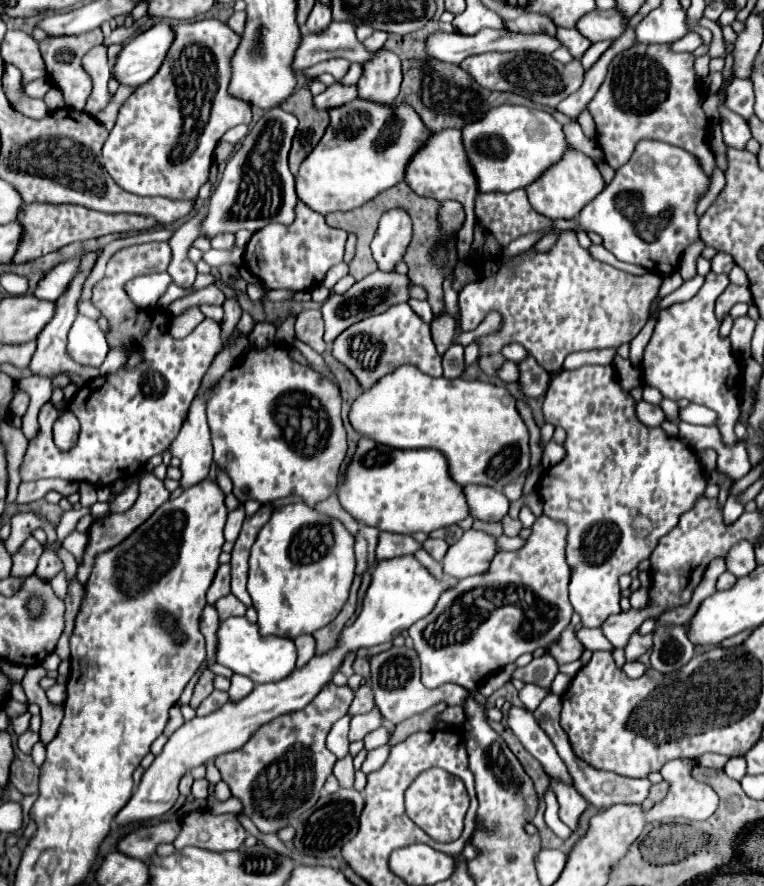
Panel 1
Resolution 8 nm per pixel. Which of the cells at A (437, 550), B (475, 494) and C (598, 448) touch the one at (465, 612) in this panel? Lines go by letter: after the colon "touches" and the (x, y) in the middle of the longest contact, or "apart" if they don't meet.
A: apart
B: apart
C: touches (565, 555)

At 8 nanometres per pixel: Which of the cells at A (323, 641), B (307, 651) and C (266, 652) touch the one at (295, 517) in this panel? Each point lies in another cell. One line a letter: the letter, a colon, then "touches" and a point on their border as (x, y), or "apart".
A: touches (332, 619)
B: touches (303, 634)
C: touches (271, 635)

